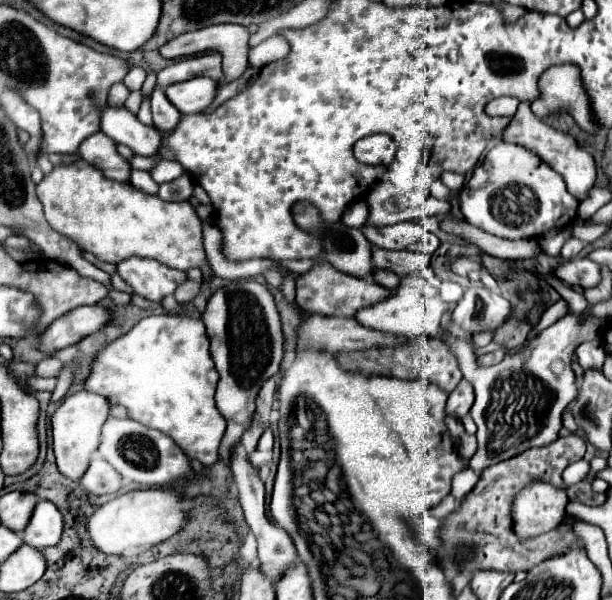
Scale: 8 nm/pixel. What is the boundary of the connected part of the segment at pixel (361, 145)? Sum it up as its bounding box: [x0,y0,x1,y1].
[354,135,396,165]

